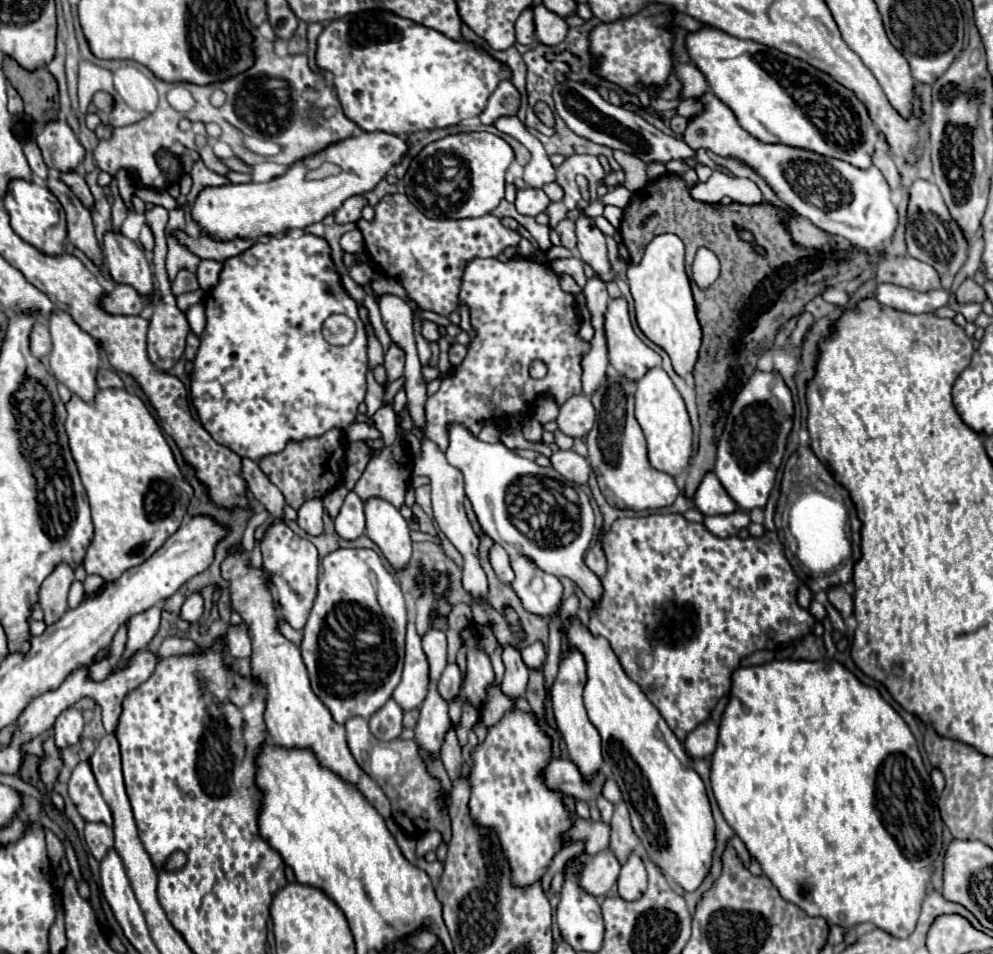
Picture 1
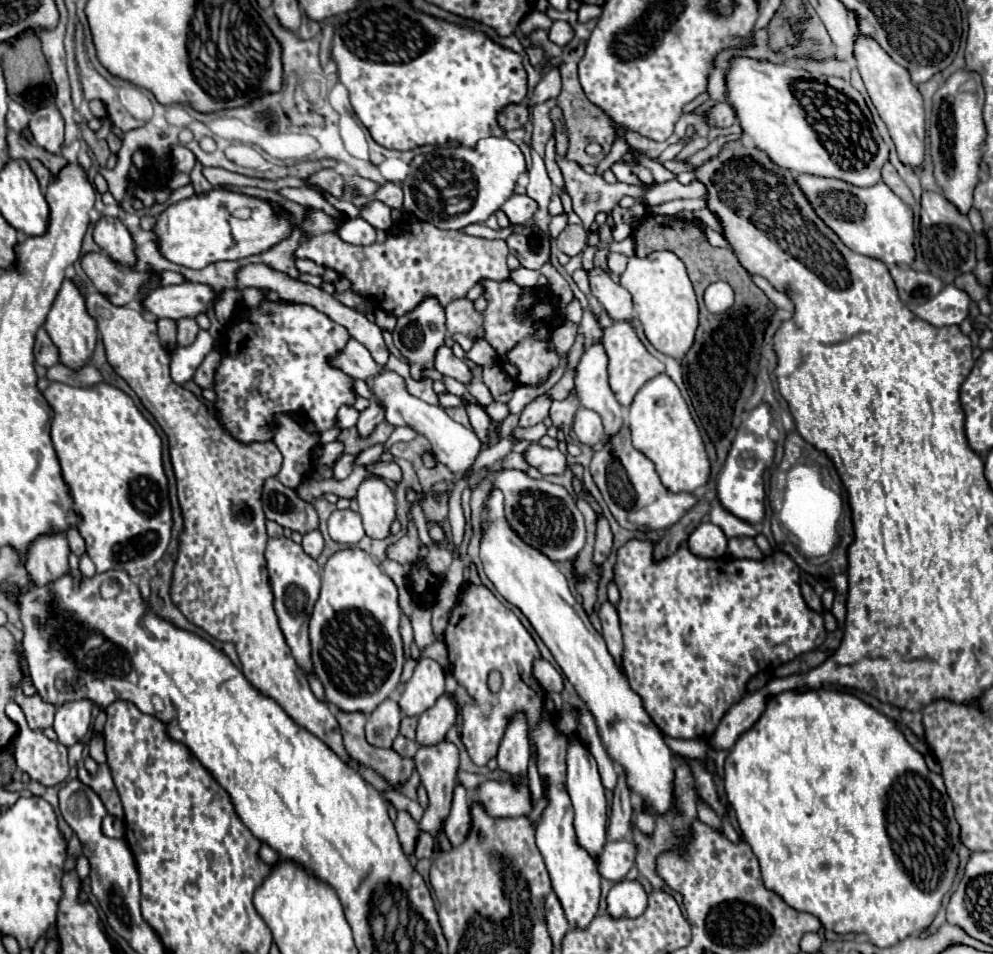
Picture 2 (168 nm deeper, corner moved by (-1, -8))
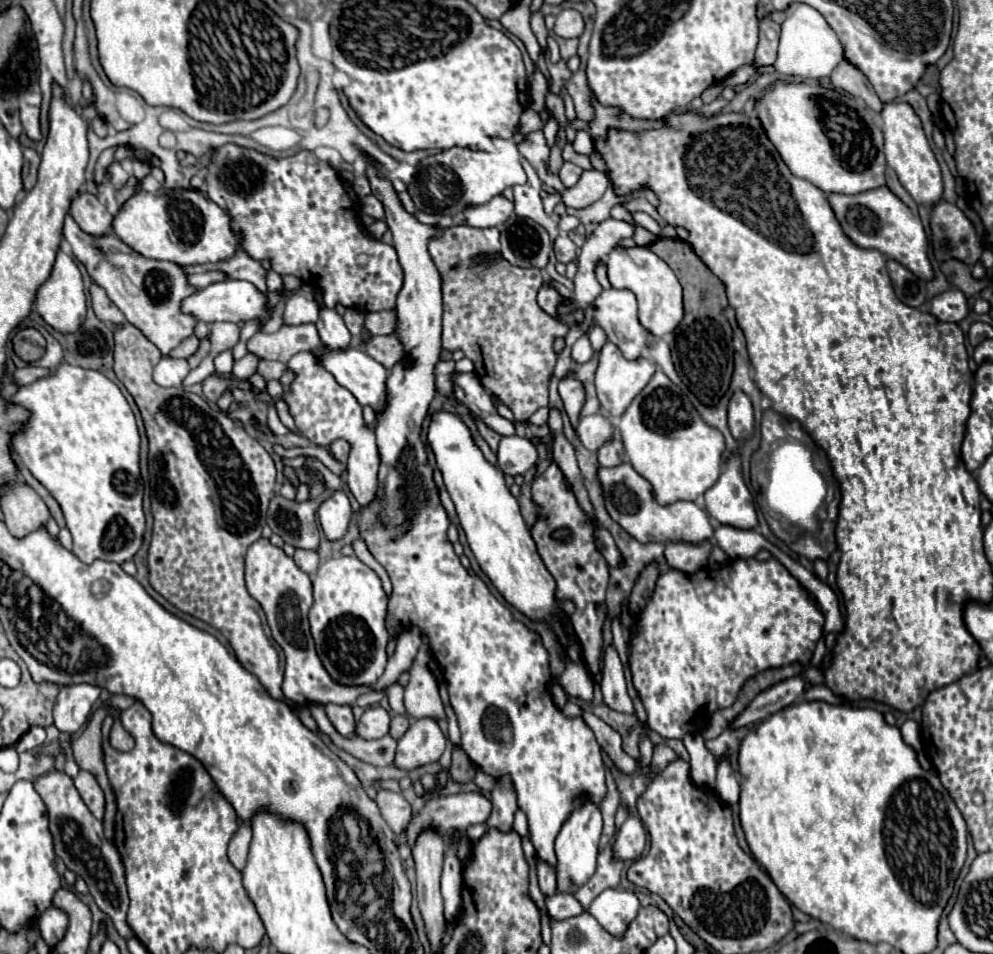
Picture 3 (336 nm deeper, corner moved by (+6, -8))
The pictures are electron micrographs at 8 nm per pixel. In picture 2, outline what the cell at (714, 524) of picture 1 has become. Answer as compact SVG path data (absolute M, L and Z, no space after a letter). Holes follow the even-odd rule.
M704 519L688 537L690 551L700 557L718 559L726 553L726 545L728 545L728 537L724 535L724 531L712 525L708 519Z

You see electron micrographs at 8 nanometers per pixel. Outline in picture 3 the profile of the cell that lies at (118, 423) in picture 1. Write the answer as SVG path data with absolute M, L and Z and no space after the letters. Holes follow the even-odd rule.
M61 363L59 367L51 369L49 371L49 377L41 377L29 385L23 385L17 389L17 393L9 399L9 403L13 405L19 405L19 407L25 407L31 415L27 419L27 423L17 431L13 433L11 437L11 445L13 449L17 451L17 455L21 457L23 465L31 471L31 475L43 485L49 489L49 493L57 499L57 503L61 505L63 509L63 515L67 519L67 529L71 531L73 535L73 553L83 561L83 563L93 563L95 559L105 559L105 561L115 561L115 563L123 563L127 559L133 559L133 555L137 553L137 549L141 547L143 543L143 533L145 533L145 515L143 515L143 481L141 481L141 475L139 475L139 433L137 433L137 423L135 423L135 417L133 417L133 411L129 407L129 403L125 401L123 393L119 391L119 387L109 381L103 373L99 371L87 371L87 369L81 369L81 367L75 367L75 365L69 365L69 363Z

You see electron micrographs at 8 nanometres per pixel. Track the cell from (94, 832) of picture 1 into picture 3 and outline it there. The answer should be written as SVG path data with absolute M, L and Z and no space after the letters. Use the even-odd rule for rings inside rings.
M79 771L79 775L75 777L75 787L81 793L83 801L87 803L87 807L91 809L91 813L97 819L103 819L103 811L105 811L105 799L103 799L103 791L99 787L99 783L95 781L95 777L89 771Z

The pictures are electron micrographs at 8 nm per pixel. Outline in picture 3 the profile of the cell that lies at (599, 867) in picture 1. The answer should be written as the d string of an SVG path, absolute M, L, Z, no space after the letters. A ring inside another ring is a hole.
M629 815L627 821L621 825L619 835L615 839L615 857L617 859L637 859L641 857L647 843L647 829L637 815Z

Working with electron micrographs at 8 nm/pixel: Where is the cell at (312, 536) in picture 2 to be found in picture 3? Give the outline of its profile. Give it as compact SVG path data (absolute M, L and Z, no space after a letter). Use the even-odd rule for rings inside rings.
M297 549L295 555L293 555L293 561L295 561L295 565L297 565L303 573L307 573L309 577L313 577L315 571L317 571L317 567L319 567L319 555L317 555L315 551Z

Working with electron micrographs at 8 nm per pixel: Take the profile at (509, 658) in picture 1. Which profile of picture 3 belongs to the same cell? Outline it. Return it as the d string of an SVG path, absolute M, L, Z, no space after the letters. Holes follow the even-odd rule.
M509 777L497 779L497 785L491 791L491 803L493 803L493 813L489 815L487 825L507 833L513 827L513 813L517 811L517 797Z

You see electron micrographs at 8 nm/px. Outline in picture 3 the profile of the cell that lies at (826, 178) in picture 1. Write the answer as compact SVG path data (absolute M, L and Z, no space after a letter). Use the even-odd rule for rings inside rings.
M887 187L871 189L857 195L829 195L829 203L845 229L845 233L863 249L877 249L885 257L899 261L905 265L911 273L921 277L923 281L929 281L935 277L929 255L927 255L927 235L923 229L923 223L919 217L915 217L909 207L897 199Z

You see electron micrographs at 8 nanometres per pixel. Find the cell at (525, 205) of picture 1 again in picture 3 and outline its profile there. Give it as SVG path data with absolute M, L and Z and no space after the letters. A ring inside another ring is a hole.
M497 195L485 205L469 205L463 217L471 227L497 227L505 223L511 213L513 213L513 201L507 201L503 195Z

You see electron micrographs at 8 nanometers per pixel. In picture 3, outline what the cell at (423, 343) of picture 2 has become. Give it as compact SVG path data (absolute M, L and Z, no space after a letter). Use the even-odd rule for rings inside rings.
M363 153L367 163L367 179L371 183L373 195L385 205L385 223L393 233L393 247L399 255L399 263L403 267L405 279L403 289L397 297L397 331L395 335L403 343L405 351L415 359L413 367L405 369L405 365L397 363L387 377L387 397L385 409L377 413L377 447L379 447L379 489L375 499L361 507L361 513L353 513L351 521L359 527L361 539L365 541L371 555L385 567L393 593L387 605L385 627L389 633L387 655L393 655L399 631L407 625L415 625L429 639L433 659L439 663L447 691L451 699L451 707L457 715L461 729L461 747L475 763L475 767L485 773L503 777L509 773L513 781L513 791L517 795L519 809L525 811L529 819L529 839L535 845L539 859L555 865L553 857L553 841L559 833L563 821L567 821L573 809L579 803L601 803L607 785L605 785L605 767L601 759L601 747L595 741L593 731L585 725L581 717L567 717L551 699L549 687L553 683L549 669L549 653L543 647L541 637L531 631L525 623L517 621L509 607L505 607L475 575L461 565L459 557L453 551L453 543L447 539L449 517L439 501L439 489L433 481L433 465L427 459L427 449L421 439L423 419L429 411L429 403L435 397L435 377L433 367L439 359L441 351L441 275L427 251L427 243L441 233L437 225L425 225L415 215L405 211L395 187L381 175L379 163Z

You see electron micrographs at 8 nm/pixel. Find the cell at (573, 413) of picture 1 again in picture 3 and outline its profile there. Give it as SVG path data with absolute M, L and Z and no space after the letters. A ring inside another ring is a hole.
M595 413L589 417L581 417L577 435L589 451L597 451L601 445L605 445L605 441L613 441L615 427L605 413Z

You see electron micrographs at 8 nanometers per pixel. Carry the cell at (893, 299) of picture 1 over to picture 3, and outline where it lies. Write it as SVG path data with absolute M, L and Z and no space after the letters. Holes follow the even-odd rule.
M951 289L947 293L941 293L937 297L931 299L931 313L939 319L939 321L951 321L951 323L959 323L969 315L969 305L965 295L959 289Z

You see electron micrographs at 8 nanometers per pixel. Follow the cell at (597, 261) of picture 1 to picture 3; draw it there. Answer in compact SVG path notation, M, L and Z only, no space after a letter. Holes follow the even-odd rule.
M603 291L593 301L593 319L629 361L639 359L653 341L653 335L637 319L637 301L631 291Z

